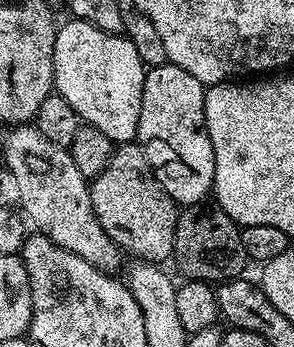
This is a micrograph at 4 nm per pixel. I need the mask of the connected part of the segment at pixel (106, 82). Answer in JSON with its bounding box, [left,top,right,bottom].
[53,18,147,145]

